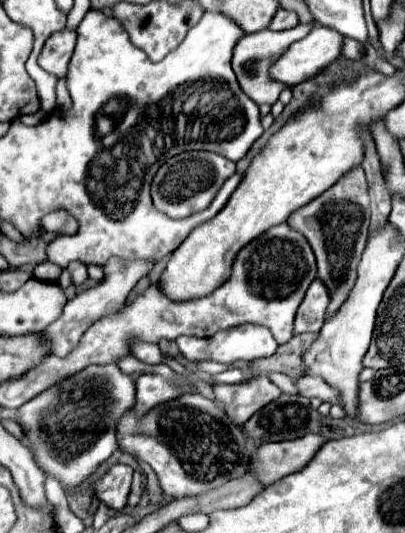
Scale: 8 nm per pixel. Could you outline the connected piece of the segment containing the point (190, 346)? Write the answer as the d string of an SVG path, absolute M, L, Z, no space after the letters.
M239 325L239 327L231 327L231 329L225 329L225 331L219 331L213 337L205 337L205 339L201 339L201 337L179 337L177 339L177 347L179 347L179 353L187 361L217 361L217 363L231 365L237 359L255 361L255 359L271 355L277 349L277 341L273 339L269 329L265 329L265 327Z

